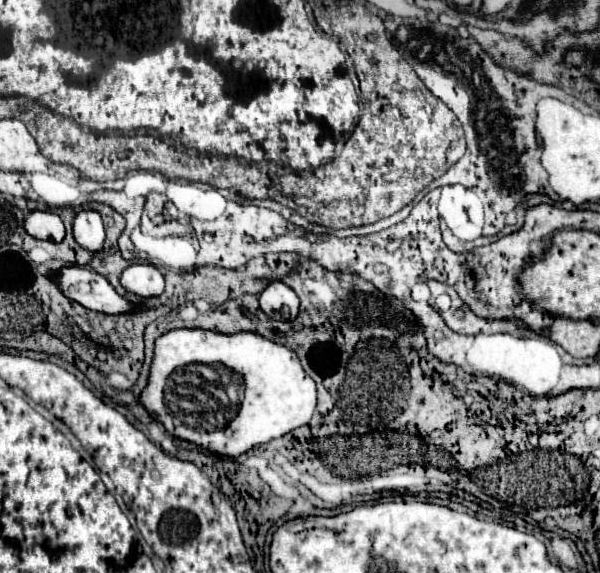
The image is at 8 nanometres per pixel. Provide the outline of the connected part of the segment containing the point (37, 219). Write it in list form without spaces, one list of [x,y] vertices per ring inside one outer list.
[[[34,210],[26,216],[24,228],[30,236],[40,240],[52,240],[60,242],[64,238],[64,224],[62,218],[48,210]]]

